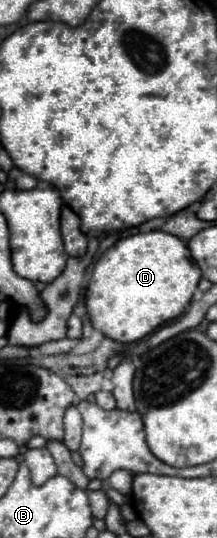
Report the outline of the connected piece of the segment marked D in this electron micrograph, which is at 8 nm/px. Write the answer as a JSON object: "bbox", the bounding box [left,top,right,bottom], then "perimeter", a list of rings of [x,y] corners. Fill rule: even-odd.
{"bbox":[85,231,201,343],"perimeter":[[[149,231],[119,239],[93,265],[85,293],[87,313],[95,329],[119,343],[135,343],[163,323],[179,317],[201,279],[189,247],[165,231]]]}

